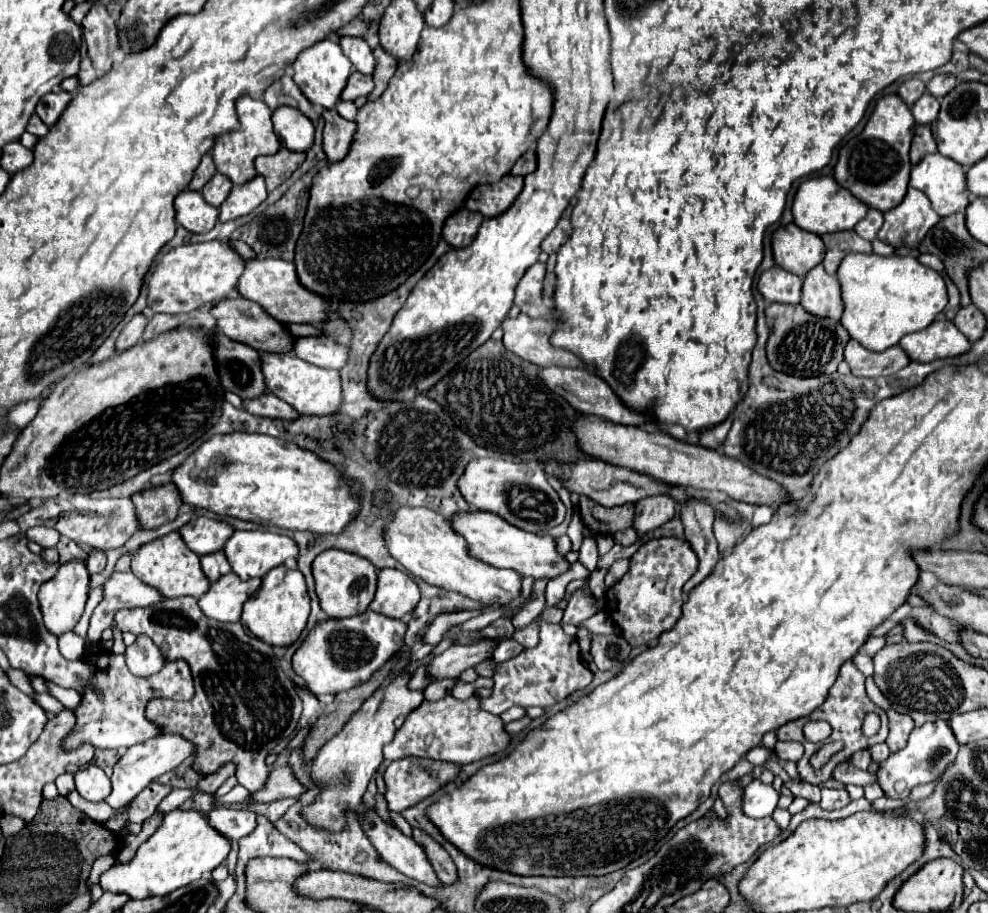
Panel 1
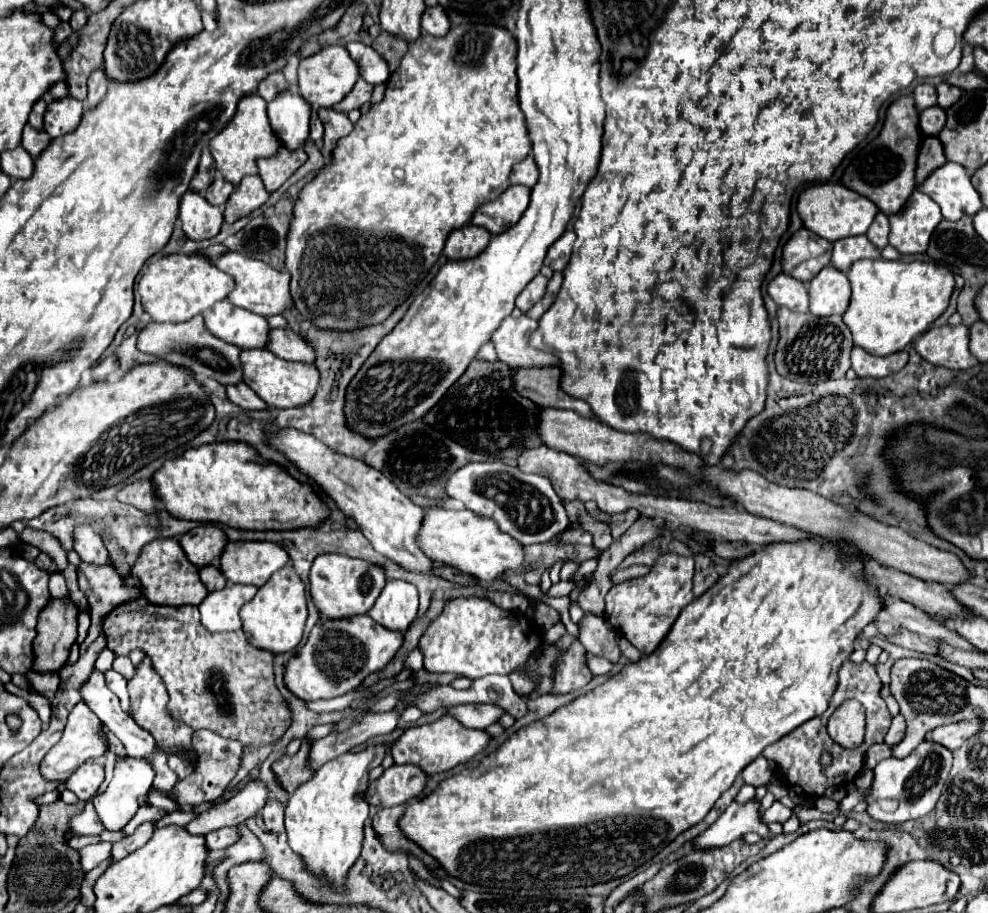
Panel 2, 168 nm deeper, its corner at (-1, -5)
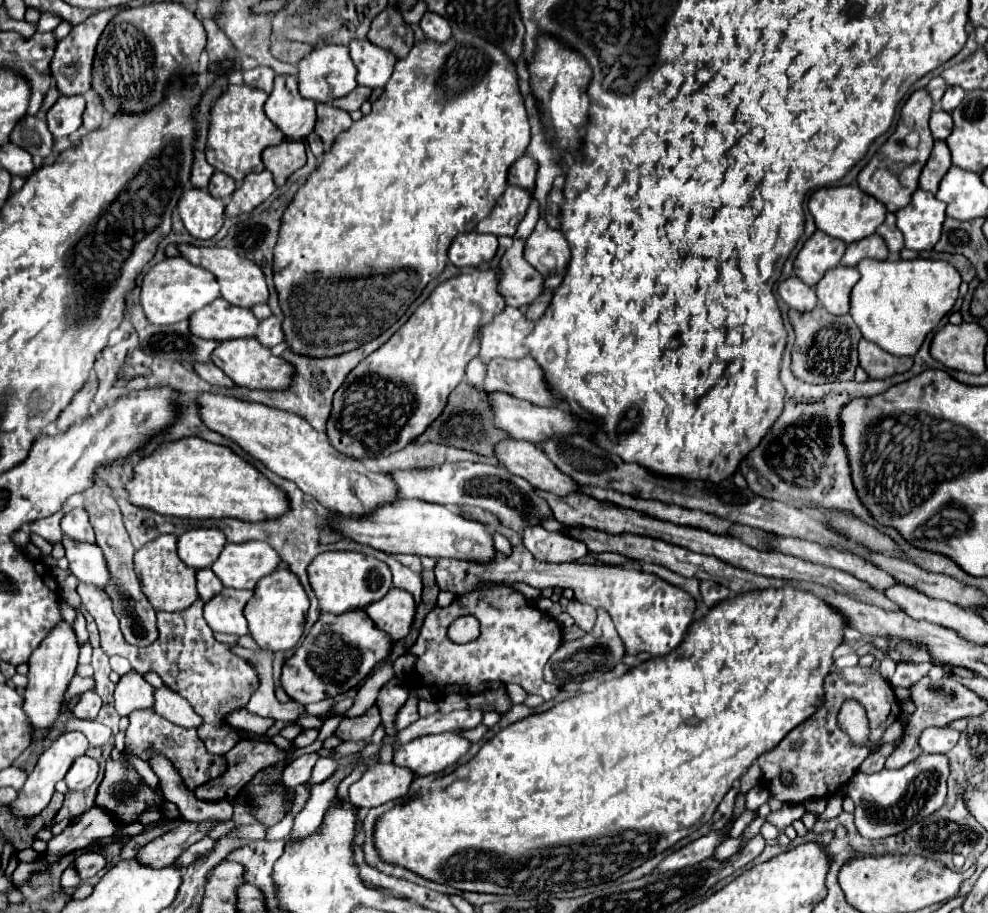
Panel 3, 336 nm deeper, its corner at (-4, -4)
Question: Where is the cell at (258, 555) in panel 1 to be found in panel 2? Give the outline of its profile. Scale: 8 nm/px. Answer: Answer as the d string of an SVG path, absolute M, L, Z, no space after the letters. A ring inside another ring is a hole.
M229 541L225 545L225 551L221 555L221 571L227 577L227 581L231 583L253 583L257 587L261 587L263 583L267 583L267 579L283 569L289 563L289 555L287 551L279 545L279 543L271 543L271 541Z

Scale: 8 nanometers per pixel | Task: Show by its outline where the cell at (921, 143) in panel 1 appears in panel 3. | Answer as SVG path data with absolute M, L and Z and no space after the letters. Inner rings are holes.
M936 140L934 150L932 150L922 174L920 174L920 188L936 194L938 184L940 184L942 176L948 172L950 166L952 166L952 162L950 162L950 150L948 150L946 142Z

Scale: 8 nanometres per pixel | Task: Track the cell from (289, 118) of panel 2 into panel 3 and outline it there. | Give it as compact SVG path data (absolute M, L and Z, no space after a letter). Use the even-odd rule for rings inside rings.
M276 76L274 90L264 104L264 112L286 138L304 140L314 130L314 106L316 102L300 96L296 76Z

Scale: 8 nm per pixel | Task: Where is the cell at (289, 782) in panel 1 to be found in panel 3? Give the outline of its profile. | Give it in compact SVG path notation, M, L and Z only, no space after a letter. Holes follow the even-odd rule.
M182 820L174 830L148 842L136 854L136 860L150 868L170 866L174 864L176 856L182 854L182 850L186 850L188 846L204 838L212 826L216 826L216 822L184 822Z

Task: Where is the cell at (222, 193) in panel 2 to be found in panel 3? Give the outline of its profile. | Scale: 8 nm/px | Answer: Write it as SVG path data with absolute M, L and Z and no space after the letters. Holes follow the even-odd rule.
M214 172L212 178L210 178L210 184L208 184L208 192L214 196L214 198L226 198L230 196L232 192L236 190L236 182L224 174L224 172Z

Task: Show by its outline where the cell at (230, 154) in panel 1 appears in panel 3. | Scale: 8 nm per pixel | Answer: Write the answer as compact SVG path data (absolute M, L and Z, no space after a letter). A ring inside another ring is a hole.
M230 84L226 92L214 102L210 110L210 126L208 126L208 138L206 138L206 160L212 168L232 176L236 182L240 182L250 172L264 170L262 164L262 150L274 144L280 144L284 140L284 134L268 122L262 106L266 102L268 94L264 90L252 90L244 84L234 86Z

